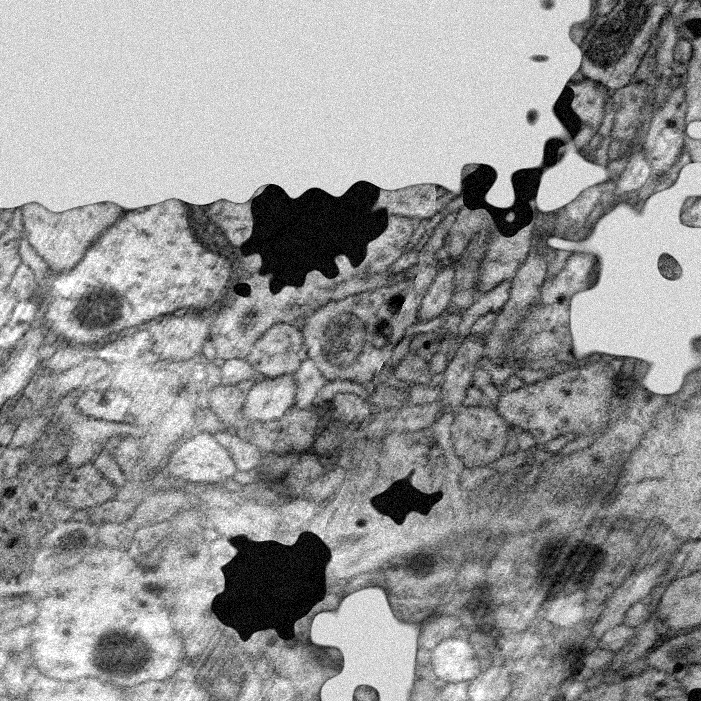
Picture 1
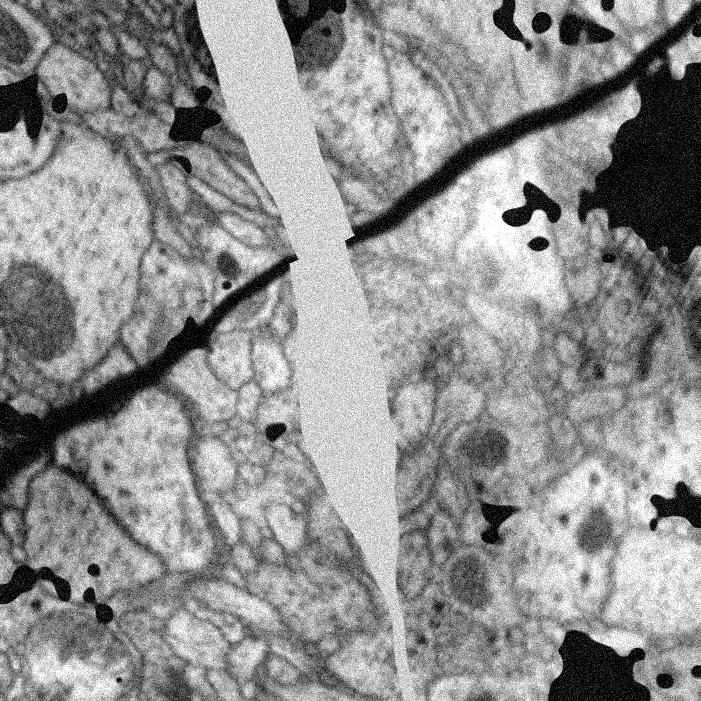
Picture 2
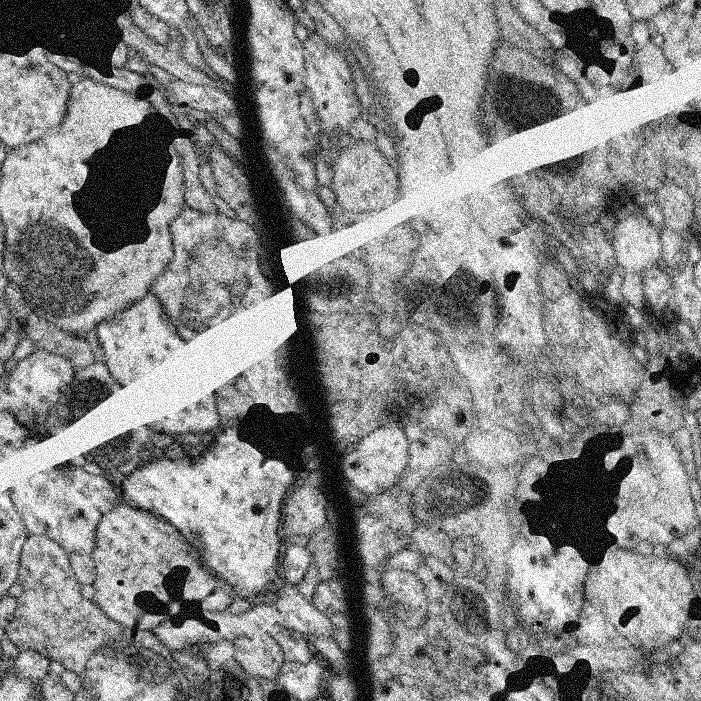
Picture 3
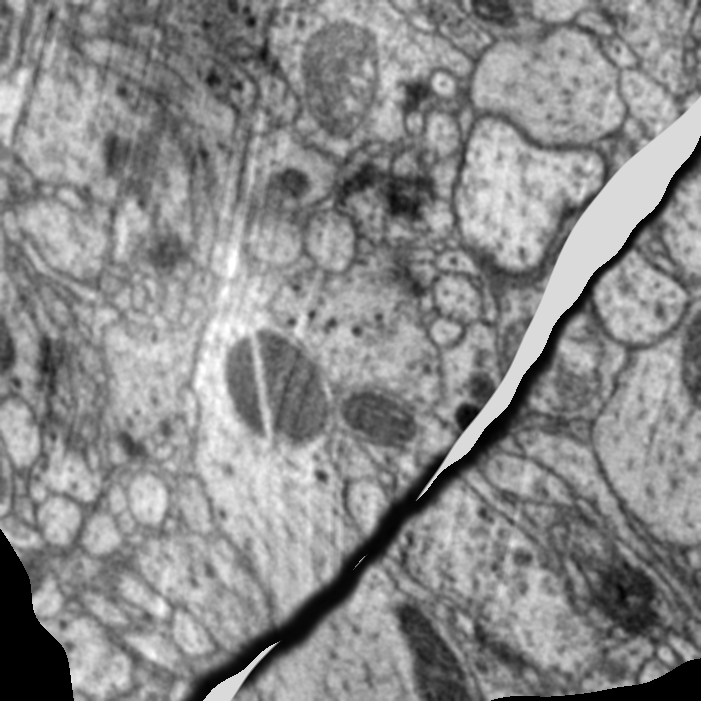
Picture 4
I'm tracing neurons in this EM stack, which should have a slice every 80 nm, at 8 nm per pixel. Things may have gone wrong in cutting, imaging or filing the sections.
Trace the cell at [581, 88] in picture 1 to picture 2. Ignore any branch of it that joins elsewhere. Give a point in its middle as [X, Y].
[76, 82]

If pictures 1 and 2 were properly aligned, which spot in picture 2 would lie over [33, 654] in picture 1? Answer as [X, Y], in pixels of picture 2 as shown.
[578, 623]

